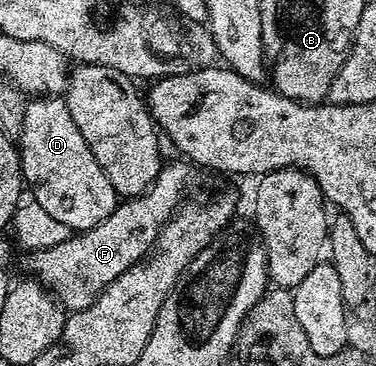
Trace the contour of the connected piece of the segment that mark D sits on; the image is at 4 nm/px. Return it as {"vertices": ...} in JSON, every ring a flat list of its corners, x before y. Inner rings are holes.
{"vertices":[[31,98,24,109,21,135,22,178,25,186,34,190,33,202,56,217,56,221,68,225,70,232,92,229,118,208,120,197,112,189,112,181,104,177,104,169,100,169,96,157,92,157,88,141,76,129,65,98]]}

